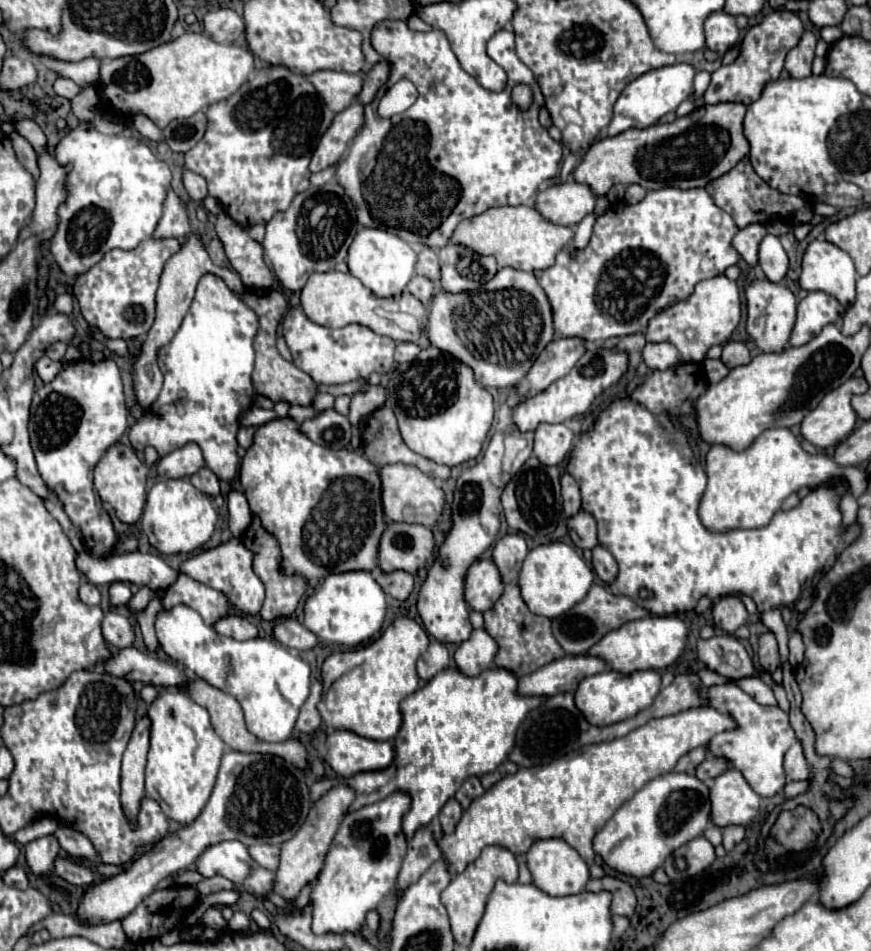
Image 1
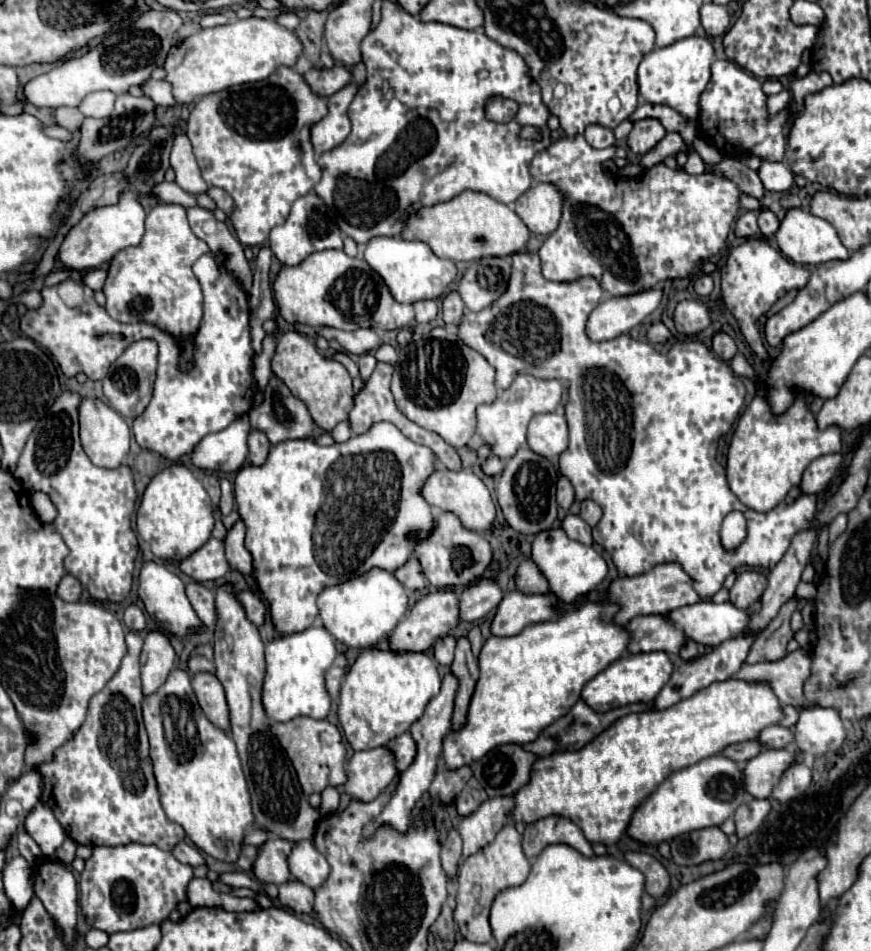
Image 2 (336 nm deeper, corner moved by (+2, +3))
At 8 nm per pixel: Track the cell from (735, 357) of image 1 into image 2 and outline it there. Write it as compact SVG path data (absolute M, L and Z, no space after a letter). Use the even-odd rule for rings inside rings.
M715 333L711 349L719 359L725 359L725 361L731 361L737 355L737 345L727 333Z

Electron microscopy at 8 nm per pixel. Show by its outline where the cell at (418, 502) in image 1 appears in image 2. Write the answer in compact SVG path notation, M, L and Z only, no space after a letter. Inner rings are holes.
M437 469L423 485L421 489L421 495L433 505L433 507L439 507L443 511L451 511L455 513L461 523L471 529L471 531L477 531L477 533L485 533L493 521L495 521L495 515L497 515L497 509L495 509L495 503L491 499L491 493L487 489L487 485L469 469L459 469L459 471L449 471L449 469Z

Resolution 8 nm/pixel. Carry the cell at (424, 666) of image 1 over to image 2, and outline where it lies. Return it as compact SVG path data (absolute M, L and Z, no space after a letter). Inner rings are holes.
M441 637L435 641L435 659L441 665L451 665L453 663L453 655L455 655L455 645L457 645L457 637Z

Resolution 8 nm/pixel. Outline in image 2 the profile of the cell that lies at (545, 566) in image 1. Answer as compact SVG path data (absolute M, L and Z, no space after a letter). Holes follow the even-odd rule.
M549 529L537 533L533 541L533 561L547 577L551 591L555 591L557 597L563 599L565 603L575 601L579 595L593 591L609 571L607 561L595 551L593 545L583 545L579 541L569 539L563 529Z

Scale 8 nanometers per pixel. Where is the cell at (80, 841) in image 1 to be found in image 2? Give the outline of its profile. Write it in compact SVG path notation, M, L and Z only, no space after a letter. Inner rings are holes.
M129 843L129 845L121 845L121 847L95 847L93 849L93 855L91 859L85 861L85 869L81 871L79 875L79 903L81 903L81 911L87 919L87 923L93 927L93 929L99 929L99 931L105 931L107 935L113 935L113 933L119 933L119 931L135 931L135 929L141 929L141 927L147 927L147 925L161 925L169 913L177 907L179 901L187 901L187 883L193 879L193 867L191 865L183 865L179 863L169 851L161 851L159 847L155 845L141 845L141 843Z

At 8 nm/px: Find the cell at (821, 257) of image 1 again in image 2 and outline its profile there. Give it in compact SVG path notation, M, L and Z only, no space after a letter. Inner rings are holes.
M797 207L789 209L785 213L785 219L781 221L781 227L775 233L775 239L777 239L777 245L783 251L783 255L801 265L819 265L819 263L827 263L831 259L847 259L849 257L849 251L839 241L835 227L829 221L809 213L807 209L797 209Z

